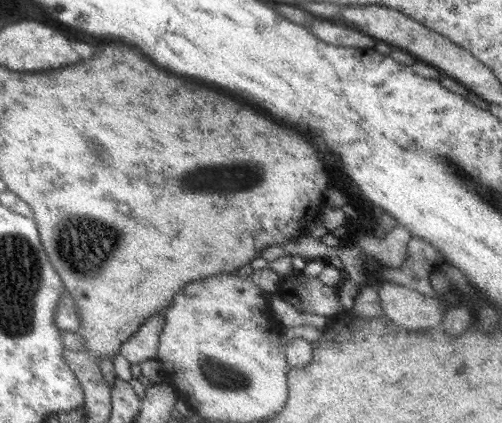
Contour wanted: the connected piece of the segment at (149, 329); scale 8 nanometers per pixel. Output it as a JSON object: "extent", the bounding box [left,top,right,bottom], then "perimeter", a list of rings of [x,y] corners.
{"extent":[121,314,165,363],"perimeter":[[[162,314],[150,317],[139,330],[121,346],[121,352],[131,363],[142,363],[157,357],[160,333],[163,332],[165,318]]]}

